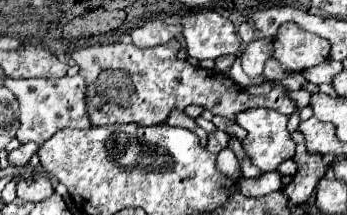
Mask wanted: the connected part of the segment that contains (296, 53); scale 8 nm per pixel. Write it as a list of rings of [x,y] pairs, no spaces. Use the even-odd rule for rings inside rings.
[[[287,22],[279,28],[275,36],[275,54],[273,58],[279,60],[285,68],[295,72],[303,72],[305,68],[317,66],[329,58],[331,42],[321,38],[313,32],[299,30],[293,22]]]

